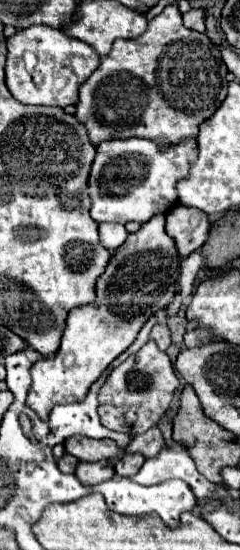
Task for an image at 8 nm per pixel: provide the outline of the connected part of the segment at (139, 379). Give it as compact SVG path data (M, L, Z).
M150 339L138 353L130 355L122 365L118 365L102 385L98 395L98 413L102 425L128 435L146 433L166 413L176 387L178 377L172 369L170 357L164 351L160 351L158 345Z

